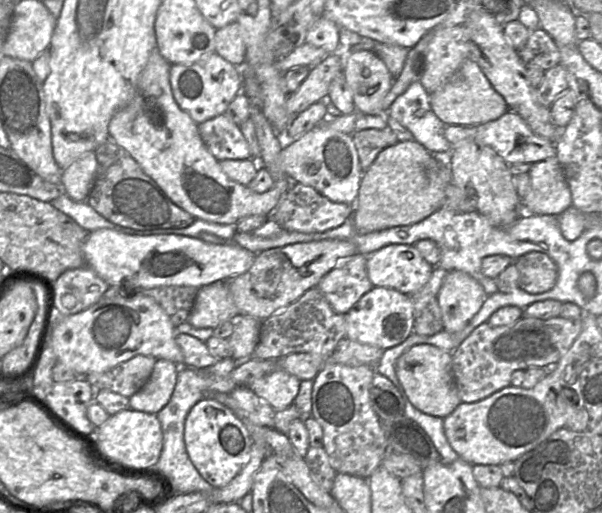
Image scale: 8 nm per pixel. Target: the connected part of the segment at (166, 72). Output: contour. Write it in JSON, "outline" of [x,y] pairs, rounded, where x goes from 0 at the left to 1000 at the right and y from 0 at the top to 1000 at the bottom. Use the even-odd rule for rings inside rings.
{"outline":[[[259,92],[252,97],[223,189],[181,238],[183,273],[208,290],[281,388],[324,427],[392,437],[419,419],[449,421],[487,355],[472,347],[449,370],[425,376],[384,351],[339,281],[329,242],[292,201],[282,166],[286,127],[292,125],[279,123]]]}

